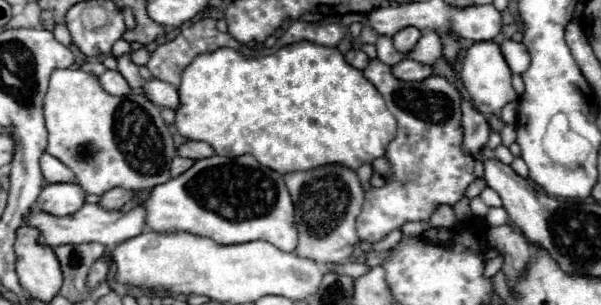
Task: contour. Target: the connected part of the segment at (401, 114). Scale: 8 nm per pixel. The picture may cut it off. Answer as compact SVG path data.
M370 60L368 68L364 70L364 76L376 86L376 90L384 96L388 110L398 120L398 134L390 142L386 150L386 158L392 166L392 176L386 178L386 184L382 188L366 190L366 200L362 206L362 212L358 216L358 236L360 240L368 242L380 242L390 232L400 230L406 222L428 222L430 216L442 206L454 206L468 188L470 182L474 182L474 158L466 156L462 152L462 126L460 126L460 90L446 78L430 76L422 82L402 82L394 80L390 68L382 64L380 60Z

